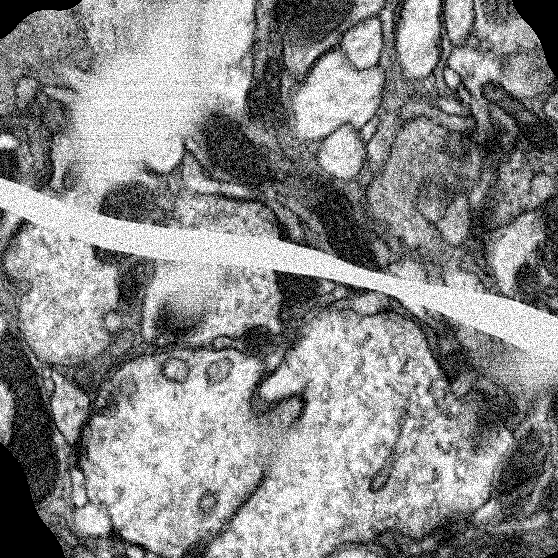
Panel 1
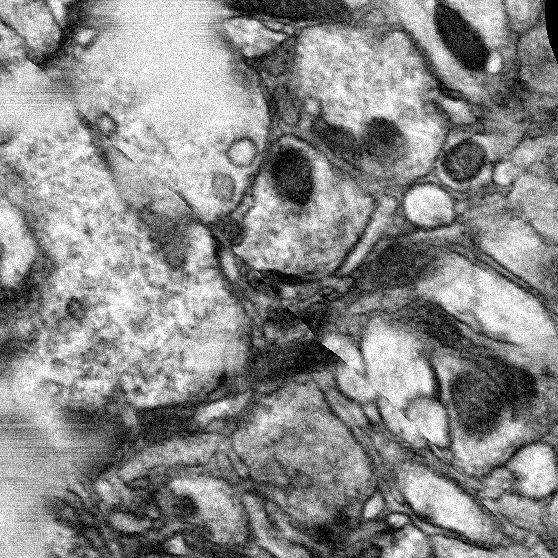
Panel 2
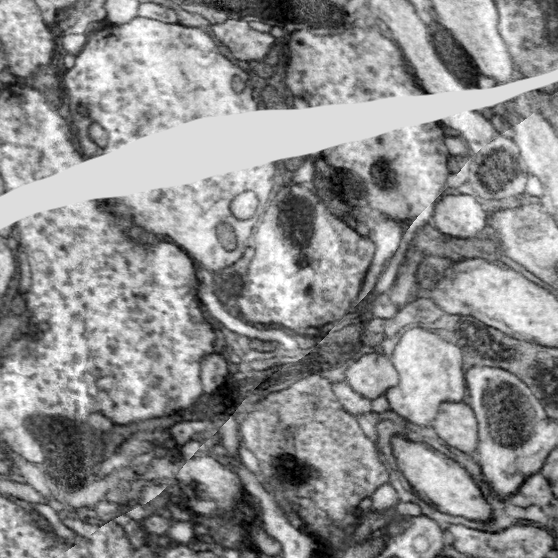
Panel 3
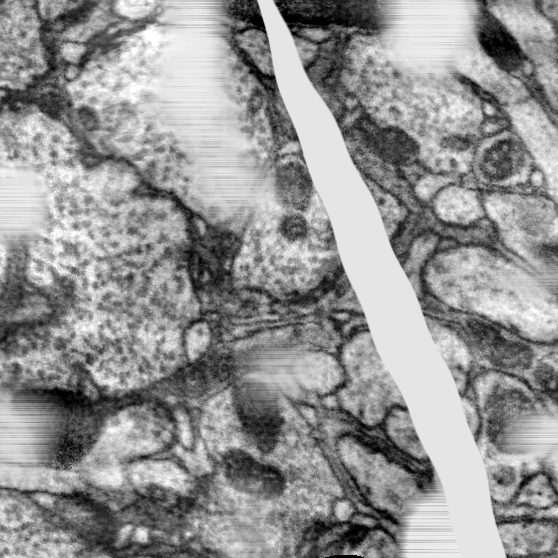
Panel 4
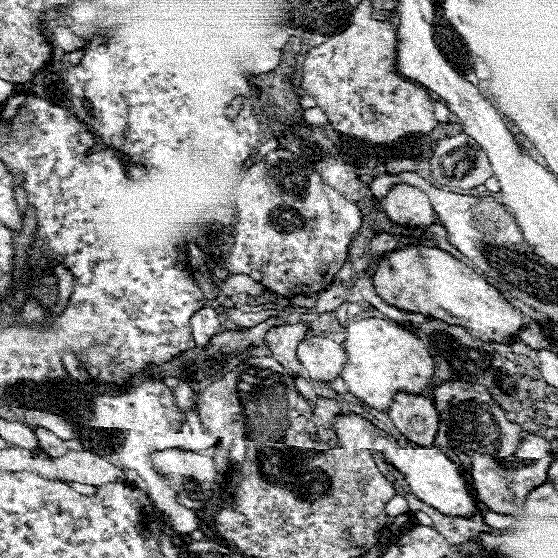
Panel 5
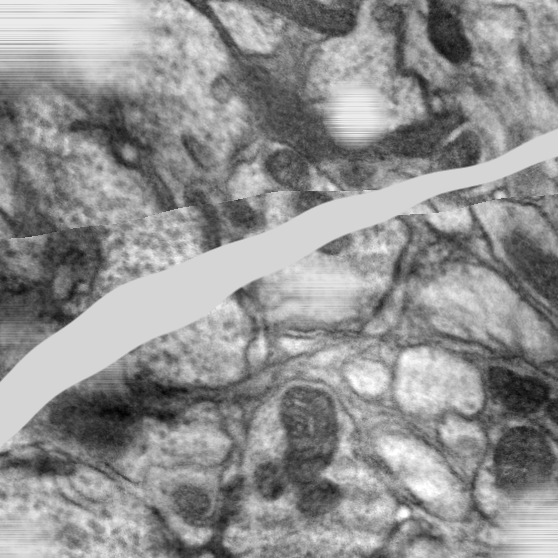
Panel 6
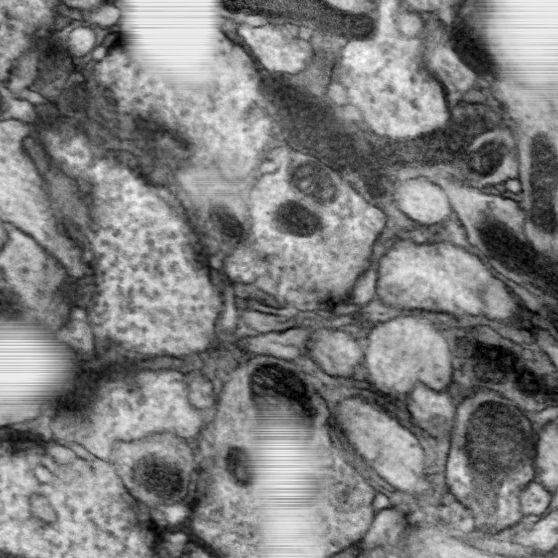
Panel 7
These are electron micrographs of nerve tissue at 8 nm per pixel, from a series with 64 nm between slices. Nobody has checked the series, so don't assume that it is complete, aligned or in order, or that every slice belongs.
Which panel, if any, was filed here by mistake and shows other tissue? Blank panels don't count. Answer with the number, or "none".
none

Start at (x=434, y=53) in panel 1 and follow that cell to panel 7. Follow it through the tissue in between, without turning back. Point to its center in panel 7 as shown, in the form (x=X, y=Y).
(x=392, y=449)

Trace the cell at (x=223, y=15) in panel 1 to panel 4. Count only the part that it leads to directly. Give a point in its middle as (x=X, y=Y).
(x=472, y=279)

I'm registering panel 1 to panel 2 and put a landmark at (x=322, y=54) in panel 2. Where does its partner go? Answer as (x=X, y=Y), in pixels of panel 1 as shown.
(x=56, y=332)

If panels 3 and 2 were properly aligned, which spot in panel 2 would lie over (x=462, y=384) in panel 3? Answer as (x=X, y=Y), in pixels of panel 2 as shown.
(x=430, y=377)

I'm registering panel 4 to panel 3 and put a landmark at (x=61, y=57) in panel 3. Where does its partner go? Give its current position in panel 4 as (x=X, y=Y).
(x=61, y=67)

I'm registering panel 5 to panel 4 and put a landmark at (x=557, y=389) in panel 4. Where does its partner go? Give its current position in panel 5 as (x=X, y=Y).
(x=514, y=393)

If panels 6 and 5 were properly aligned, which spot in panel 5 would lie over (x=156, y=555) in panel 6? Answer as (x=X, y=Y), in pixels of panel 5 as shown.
(x=149, y=537)

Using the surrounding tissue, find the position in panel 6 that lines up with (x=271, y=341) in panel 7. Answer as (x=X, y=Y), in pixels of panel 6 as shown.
(x=301, y=364)

